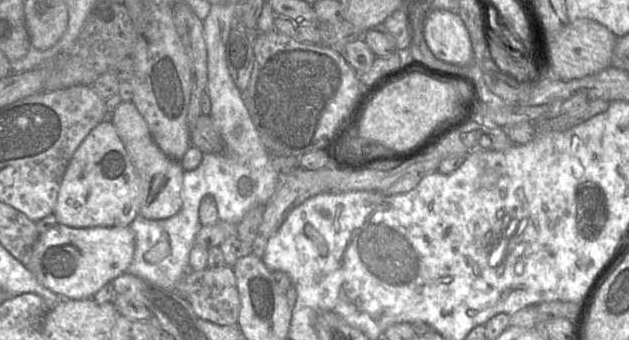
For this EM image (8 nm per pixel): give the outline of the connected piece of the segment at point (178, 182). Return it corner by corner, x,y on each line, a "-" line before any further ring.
122,101
111,114
111,122
140,177
142,198
139,215
150,220
167,219
176,215
182,207
184,170
181,162
168,157
156,145
145,119
132,101

